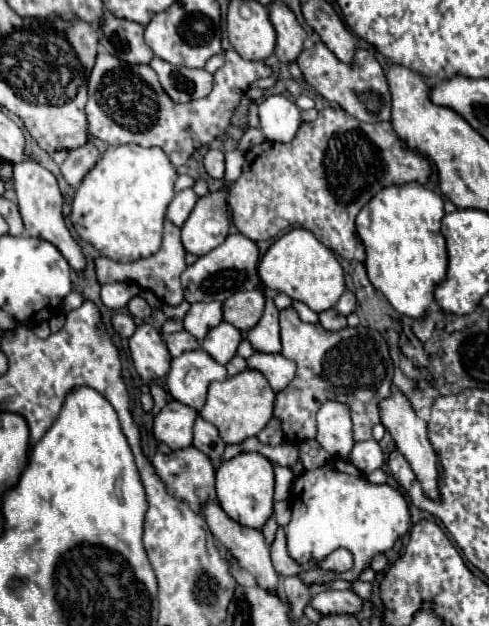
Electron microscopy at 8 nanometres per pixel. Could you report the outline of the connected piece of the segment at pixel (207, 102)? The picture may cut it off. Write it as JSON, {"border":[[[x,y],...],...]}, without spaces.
{"border":[[[230,47],[226,51],[226,63],[214,73],[212,93],[198,101],[174,103],[166,91],[162,91],[158,75],[150,65],[128,65],[110,53],[98,53],[88,79],[88,131],[92,137],[108,145],[136,143],[140,147],[160,147],[170,163],[178,167],[184,165],[198,147],[208,145],[214,139],[224,141],[234,111],[250,83],[270,75],[272,69],[268,65],[262,61],[246,61]]]}

